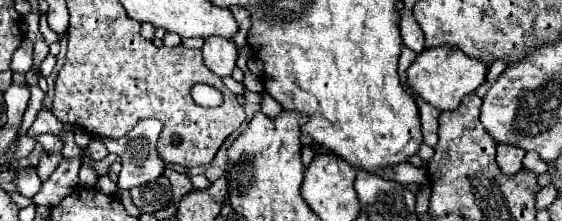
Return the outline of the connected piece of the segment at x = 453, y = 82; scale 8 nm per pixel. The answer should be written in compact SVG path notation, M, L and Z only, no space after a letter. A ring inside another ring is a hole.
M443 44L435 48L425 48L409 66L407 78L413 92L417 92L419 96L423 96L425 102L443 112L443 110L455 110L459 106L459 100L463 100L463 96L475 92L485 82L487 70L489 66L483 60L467 56L463 50L455 46Z

